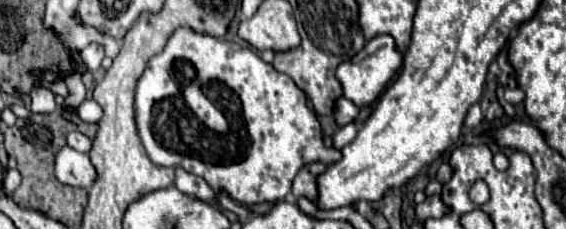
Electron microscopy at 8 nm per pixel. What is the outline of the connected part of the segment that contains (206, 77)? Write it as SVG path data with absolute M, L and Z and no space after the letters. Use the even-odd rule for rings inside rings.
M177 28L163 52L155 54L135 90L135 112L141 142L157 166L181 166L209 182L213 190L225 190L241 204L277 202L291 192L297 172L313 162L331 166L341 160L341 152L325 148L321 124L315 112L307 106L305 94L295 82L263 62L253 50L243 48L223 38L193 34L189 28ZM195 118L223 140L195 140Z

